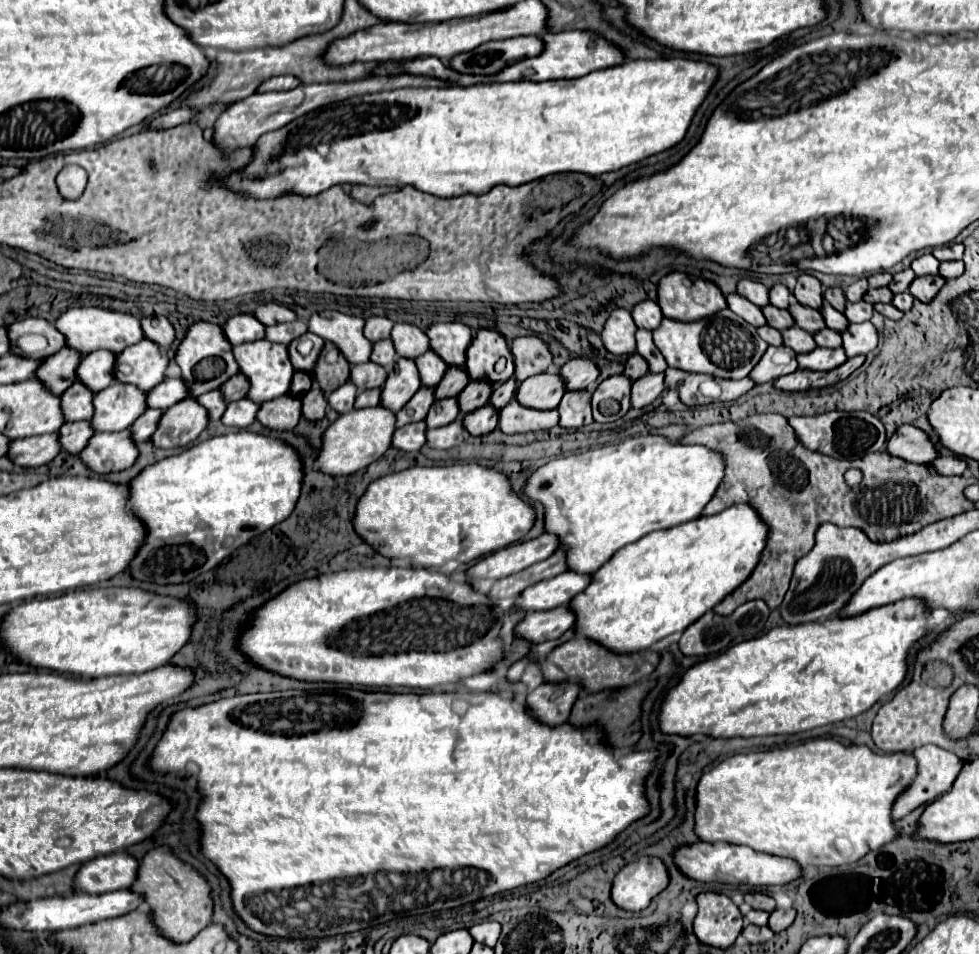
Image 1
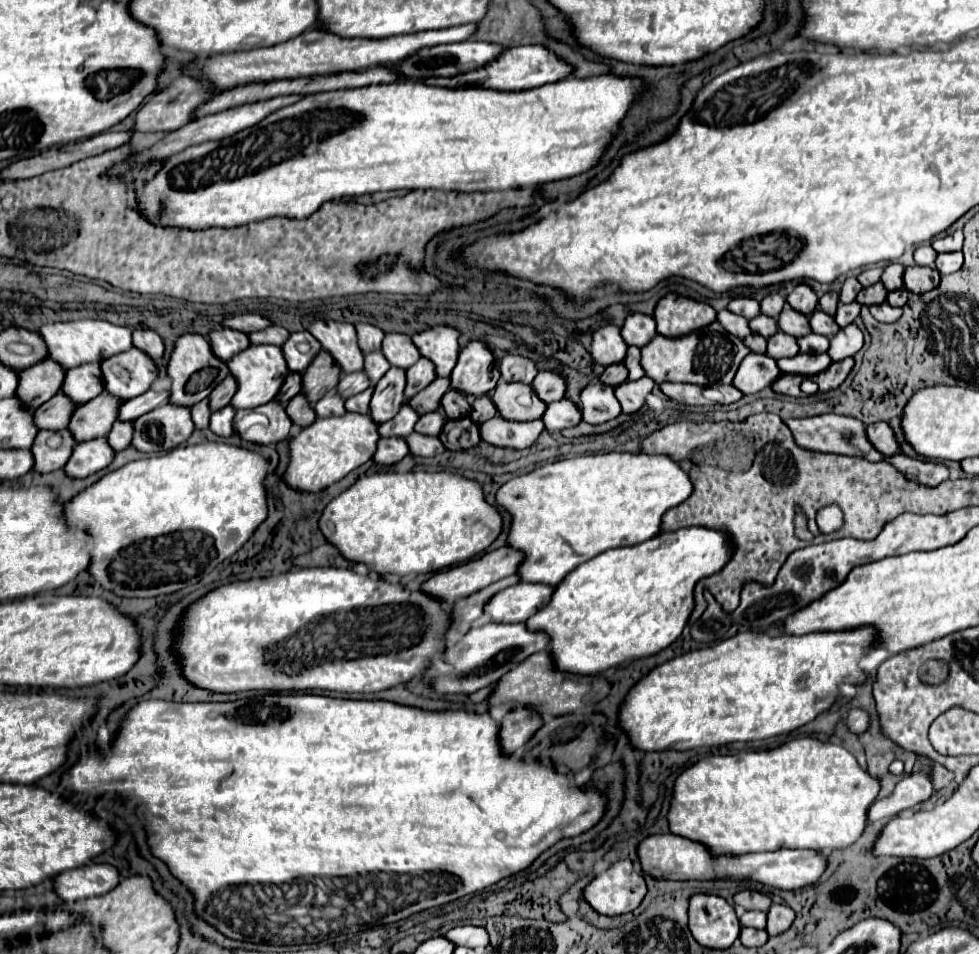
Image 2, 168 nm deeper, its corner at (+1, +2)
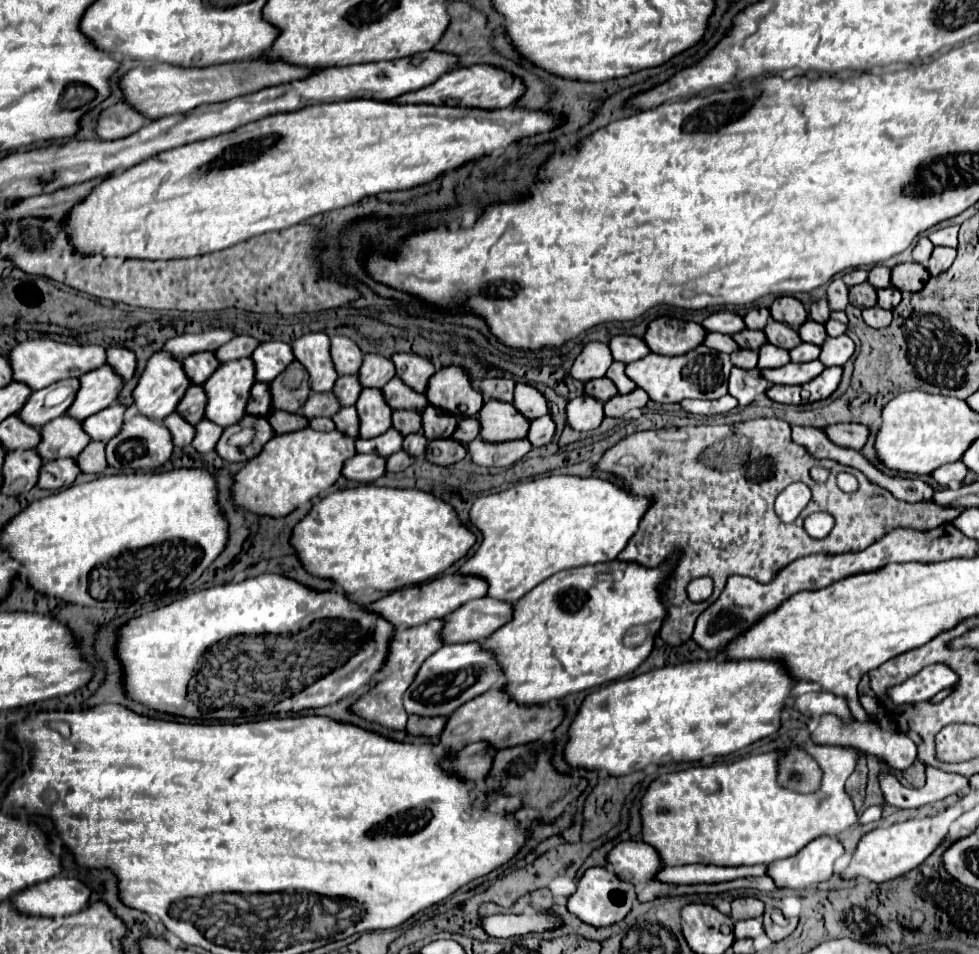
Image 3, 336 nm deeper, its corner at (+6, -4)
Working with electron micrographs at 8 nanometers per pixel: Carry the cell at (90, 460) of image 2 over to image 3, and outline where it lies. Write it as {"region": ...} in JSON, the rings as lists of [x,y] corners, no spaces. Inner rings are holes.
{"region":[[[74,458],[44,462],[44,468],[40,468],[40,480],[36,482],[36,486],[46,488],[46,490],[68,488],[78,474],[80,474],[80,470],[78,470]]]}

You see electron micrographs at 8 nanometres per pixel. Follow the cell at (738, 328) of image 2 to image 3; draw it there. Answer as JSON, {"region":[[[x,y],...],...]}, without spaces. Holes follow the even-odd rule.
{"region":[[[710,332],[704,340],[704,344],[716,352],[724,352],[724,354],[732,354],[734,350],[738,350],[736,342],[732,340],[732,336],[726,334],[718,334],[718,332]]]}

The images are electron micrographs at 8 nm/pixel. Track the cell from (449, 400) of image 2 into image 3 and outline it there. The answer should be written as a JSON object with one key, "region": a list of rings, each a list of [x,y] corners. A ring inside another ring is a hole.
{"region":[[[428,406],[422,412],[422,434],[428,440],[436,438],[450,438],[456,428],[456,416],[450,416],[448,412],[440,412],[440,408]]]}

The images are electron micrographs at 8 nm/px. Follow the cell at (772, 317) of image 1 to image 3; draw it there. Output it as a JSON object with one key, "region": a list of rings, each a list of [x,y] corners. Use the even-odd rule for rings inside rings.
{"region":[[[742,330],[742,332],[734,334],[732,338],[736,340],[736,344],[740,348],[746,348],[746,350],[758,350],[766,342],[764,332],[760,332],[760,330]]]}

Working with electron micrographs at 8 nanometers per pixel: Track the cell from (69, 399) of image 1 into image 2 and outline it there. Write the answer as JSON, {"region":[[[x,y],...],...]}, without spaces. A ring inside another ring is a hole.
{"region":[[[55,394],[51,400],[47,400],[45,404],[41,404],[41,408],[35,410],[35,424],[43,430],[61,430],[69,426],[69,414],[73,414],[73,410],[77,408],[77,404],[69,402],[69,398],[63,398],[63,394]]]}

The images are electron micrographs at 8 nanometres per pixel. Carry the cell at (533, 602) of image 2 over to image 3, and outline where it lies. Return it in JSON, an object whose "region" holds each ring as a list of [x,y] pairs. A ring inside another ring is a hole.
{"region":[[[488,596],[472,600],[444,618],[442,642],[480,642],[512,618],[512,604],[492,600]]]}

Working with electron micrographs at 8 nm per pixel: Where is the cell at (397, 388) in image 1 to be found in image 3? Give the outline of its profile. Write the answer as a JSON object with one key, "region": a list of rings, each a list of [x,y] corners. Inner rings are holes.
{"region":[[[376,388],[362,390],[362,396],[356,402],[356,410],[360,418],[362,438],[376,438],[392,426],[392,410],[384,402],[382,392]]]}

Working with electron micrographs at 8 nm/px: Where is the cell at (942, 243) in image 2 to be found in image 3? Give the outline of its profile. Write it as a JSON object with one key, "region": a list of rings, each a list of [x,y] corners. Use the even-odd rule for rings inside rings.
{"region":[[[946,226],[946,228],[934,230],[934,232],[928,234],[928,238],[934,246],[952,246],[952,248],[956,248],[956,244],[958,244],[958,226]]]}

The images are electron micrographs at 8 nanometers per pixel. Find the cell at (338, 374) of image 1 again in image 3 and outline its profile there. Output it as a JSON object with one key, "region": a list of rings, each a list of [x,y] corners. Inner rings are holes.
{"region":[[[292,362],[272,384],[272,408],[284,412],[298,412],[310,394],[308,372],[300,362]]]}

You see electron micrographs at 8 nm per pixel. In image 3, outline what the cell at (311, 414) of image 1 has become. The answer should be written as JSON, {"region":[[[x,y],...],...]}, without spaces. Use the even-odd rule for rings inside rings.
{"region":[[[270,412],[268,414],[268,422],[272,424],[276,434],[288,434],[288,432],[296,432],[308,426],[308,420],[300,414],[288,414],[288,412]]]}

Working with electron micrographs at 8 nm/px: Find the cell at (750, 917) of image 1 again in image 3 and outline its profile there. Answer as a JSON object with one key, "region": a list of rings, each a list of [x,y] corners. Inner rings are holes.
{"region":[[[752,918],[752,920],[740,920],[734,924],[734,936],[736,938],[756,938],[764,934],[762,918]]]}

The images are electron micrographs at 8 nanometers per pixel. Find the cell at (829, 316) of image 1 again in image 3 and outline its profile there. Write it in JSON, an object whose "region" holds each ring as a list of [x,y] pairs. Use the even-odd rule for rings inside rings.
{"region":[[[810,318],[800,326],[798,334],[800,334],[802,342],[810,342],[810,344],[816,344],[816,346],[822,346],[822,342],[826,340],[826,328],[822,324],[810,320]]]}

